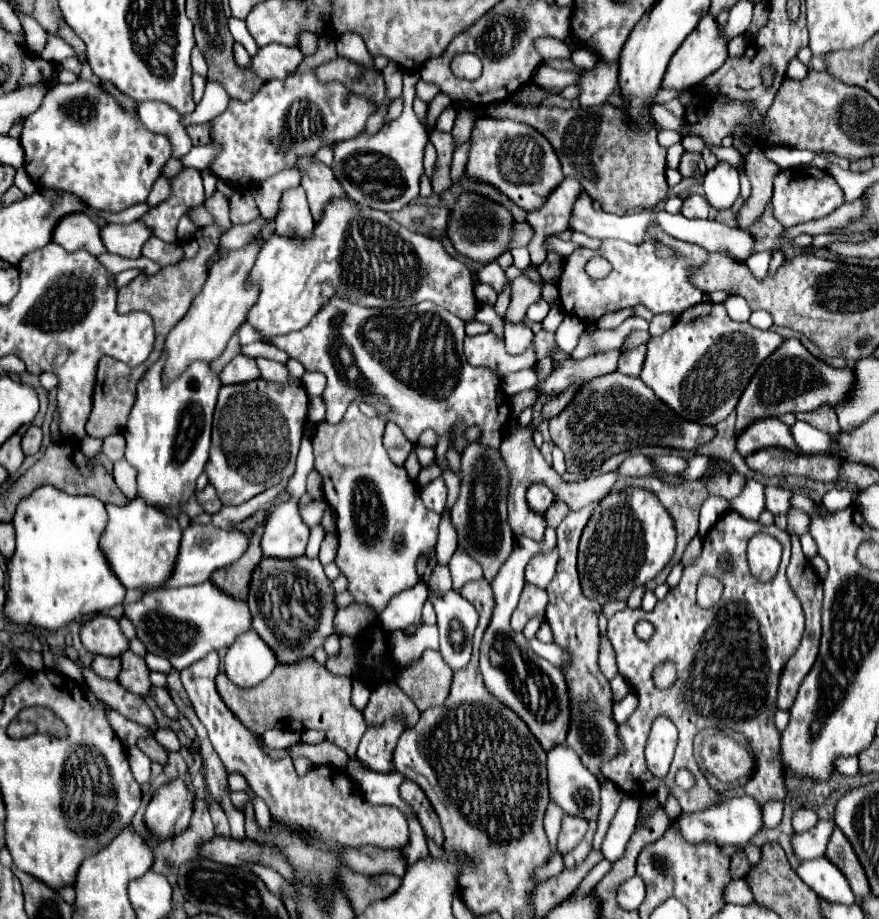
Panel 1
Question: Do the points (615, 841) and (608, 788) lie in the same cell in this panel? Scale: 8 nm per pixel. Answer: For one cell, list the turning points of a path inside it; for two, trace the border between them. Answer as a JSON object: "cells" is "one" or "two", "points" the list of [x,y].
{"cells":"two","points":[[601,850],[604,838],[606,838],[608,833],[608,828],[610,828],[618,808],[620,808],[622,796],[625,793]]}

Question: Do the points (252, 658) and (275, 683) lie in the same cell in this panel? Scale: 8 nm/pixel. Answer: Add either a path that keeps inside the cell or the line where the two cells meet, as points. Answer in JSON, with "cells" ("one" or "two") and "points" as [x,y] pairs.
{"cells":"two","points":[[224,672],[228,680],[233,682],[238,688],[253,688],[268,678],[272,670],[279,666],[279,664]]}

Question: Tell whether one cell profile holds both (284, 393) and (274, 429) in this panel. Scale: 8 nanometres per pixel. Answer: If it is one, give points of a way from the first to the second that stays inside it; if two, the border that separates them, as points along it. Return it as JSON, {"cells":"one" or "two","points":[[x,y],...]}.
{"cells":"one","points":[[277,409]]}

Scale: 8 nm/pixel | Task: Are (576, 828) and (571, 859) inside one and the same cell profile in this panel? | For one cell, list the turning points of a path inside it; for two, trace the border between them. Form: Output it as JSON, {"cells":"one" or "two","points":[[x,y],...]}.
{"cells":"two","points":[[563,857],[568,852],[574,850],[583,840],[589,828],[589,821]]}

